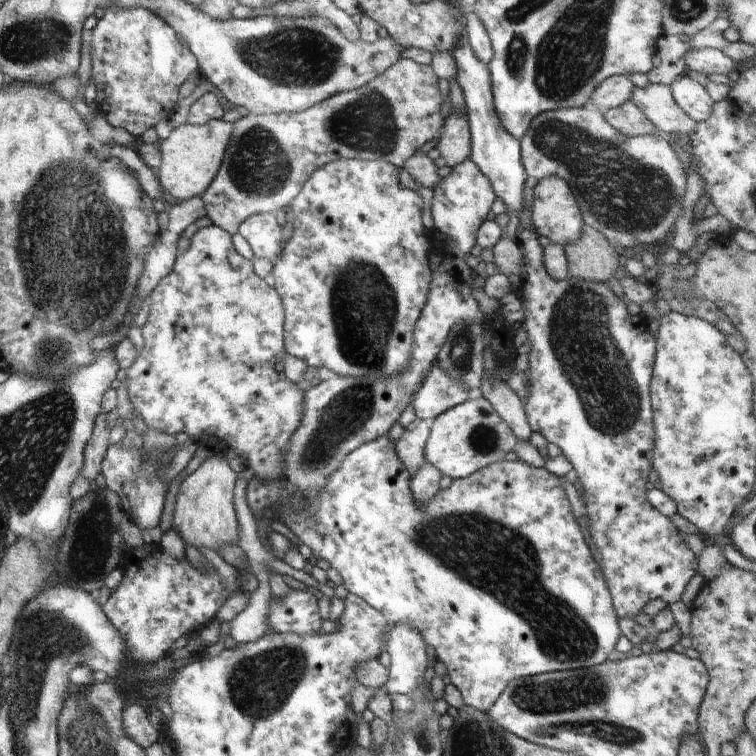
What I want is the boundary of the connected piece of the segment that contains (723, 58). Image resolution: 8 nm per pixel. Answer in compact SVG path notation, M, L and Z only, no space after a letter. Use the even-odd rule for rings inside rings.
M691 48L683 56L687 71L702 74L725 74L734 70L735 62L726 54L713 48Z

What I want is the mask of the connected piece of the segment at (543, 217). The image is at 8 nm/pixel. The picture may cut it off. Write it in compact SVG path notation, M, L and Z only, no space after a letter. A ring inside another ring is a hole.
M547 176L536 184L531 206L531 218L539 235L546 236L552 243L562 247L580 238L584 228L582 213L576 199L566 181L558 176Z

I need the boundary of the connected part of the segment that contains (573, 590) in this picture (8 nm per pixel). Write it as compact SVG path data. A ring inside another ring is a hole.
M387 436L378 437L372 442L354 449L341 467L325 482L317 497L309 499L309 503L300 511L292 511L289 507L281 507L276 514L285 525L310 547L311 554L335 568L343 578L343 586L349 593L365 600L370 606L379 610L387 624L409 622L422 635L426 644L436 650L437 660L444 662L451 683L459 688L464 703L469 707L487 713L496 702L499 694L512 679L536 676L554 671L571 671L591 667L608 658L608 654L616 648L621 637L619 616L615 611L605 574L601 566L592 557L592 550L580 533L580 526L573 515L570 501L561 485L561 478L550 473L544 467L533 467L520 460L501 461L489 464L483 469L473 472L463 479L452 481L450 488L439 490L427 503L415 499L411 491L411 472L398 458L395 442Z

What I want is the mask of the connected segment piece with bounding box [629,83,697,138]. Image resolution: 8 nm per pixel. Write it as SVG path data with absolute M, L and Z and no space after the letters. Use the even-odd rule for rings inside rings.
M650 83L644 88L635 86L629 99L666 138L679 134L690 136L697 125L676 104L669 86L658 83Z

